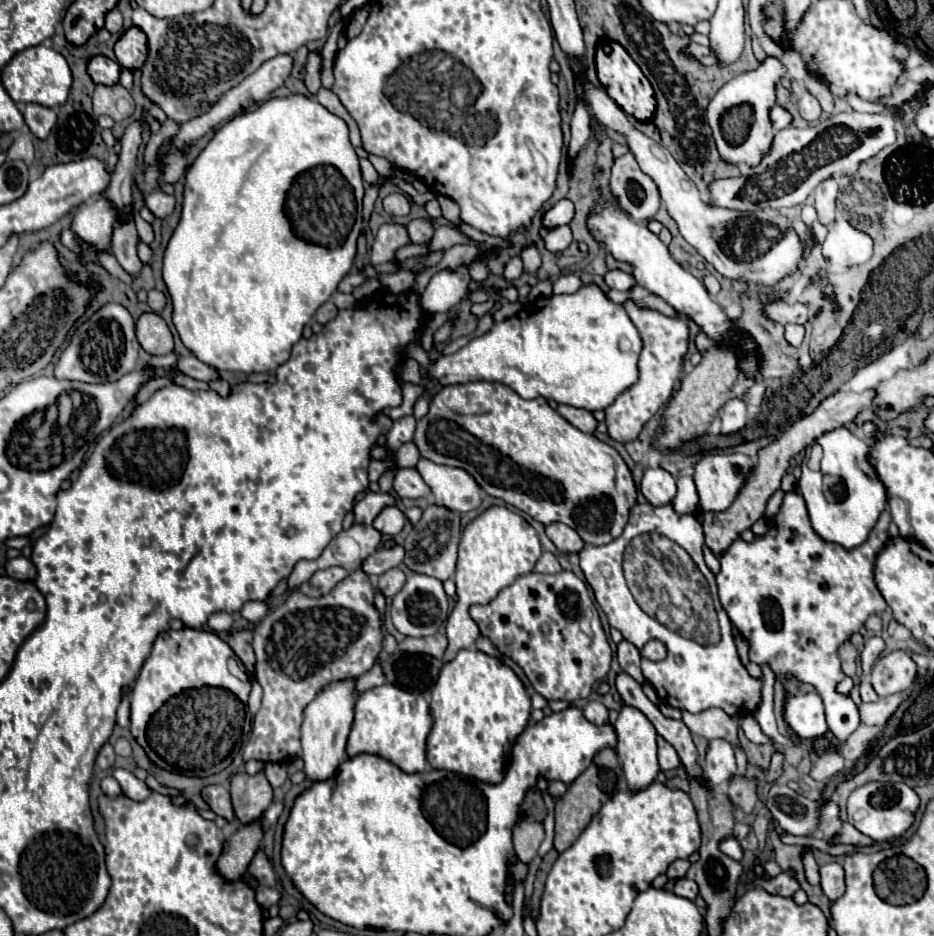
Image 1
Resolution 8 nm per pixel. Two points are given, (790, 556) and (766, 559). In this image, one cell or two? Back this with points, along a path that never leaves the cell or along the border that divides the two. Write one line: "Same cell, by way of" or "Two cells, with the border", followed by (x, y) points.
Same cell, by way of (776, 559)

